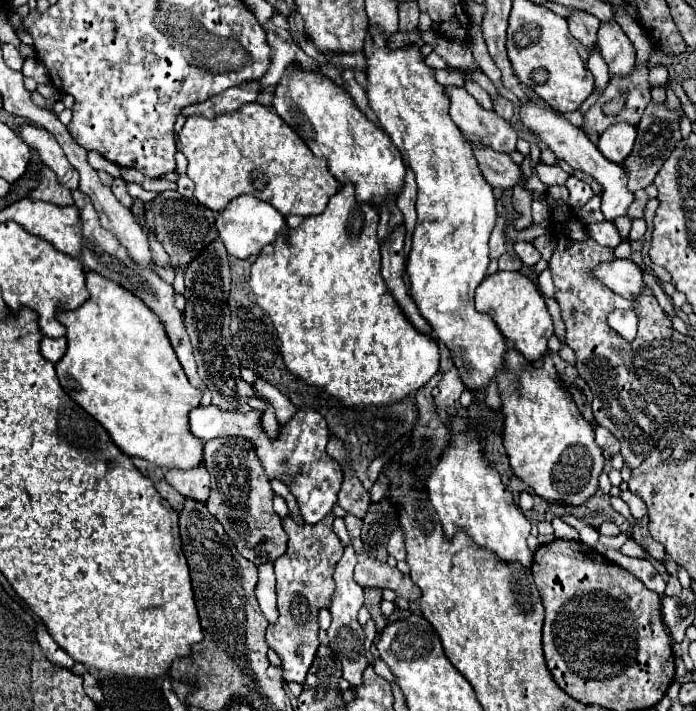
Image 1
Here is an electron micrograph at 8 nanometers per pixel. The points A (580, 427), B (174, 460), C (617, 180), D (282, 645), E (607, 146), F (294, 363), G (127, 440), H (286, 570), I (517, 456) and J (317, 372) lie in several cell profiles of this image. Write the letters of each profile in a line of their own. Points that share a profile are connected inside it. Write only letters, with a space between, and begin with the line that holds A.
A I
B G
C
D H
E
F J

